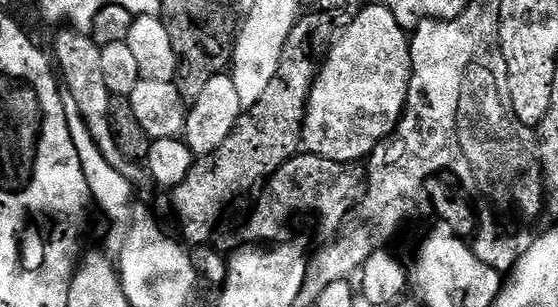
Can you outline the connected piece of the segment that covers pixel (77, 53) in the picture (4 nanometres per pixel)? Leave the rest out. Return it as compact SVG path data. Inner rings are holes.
M80 28L65 29L57 37L57 43L53 47L56 55L56 64L59 66L59 77L63 82L64 92L68 100L77 108L79 116L85 120L84 132L95 139L103 159L107 159L109 165L116 169L124 170L127 159L119 151L119 147L113 138L111 123L109 122L109 108L111 107L111 95L107 91L107 83L103 80L103 55L101 46L93 42L92 36L81 32Z

